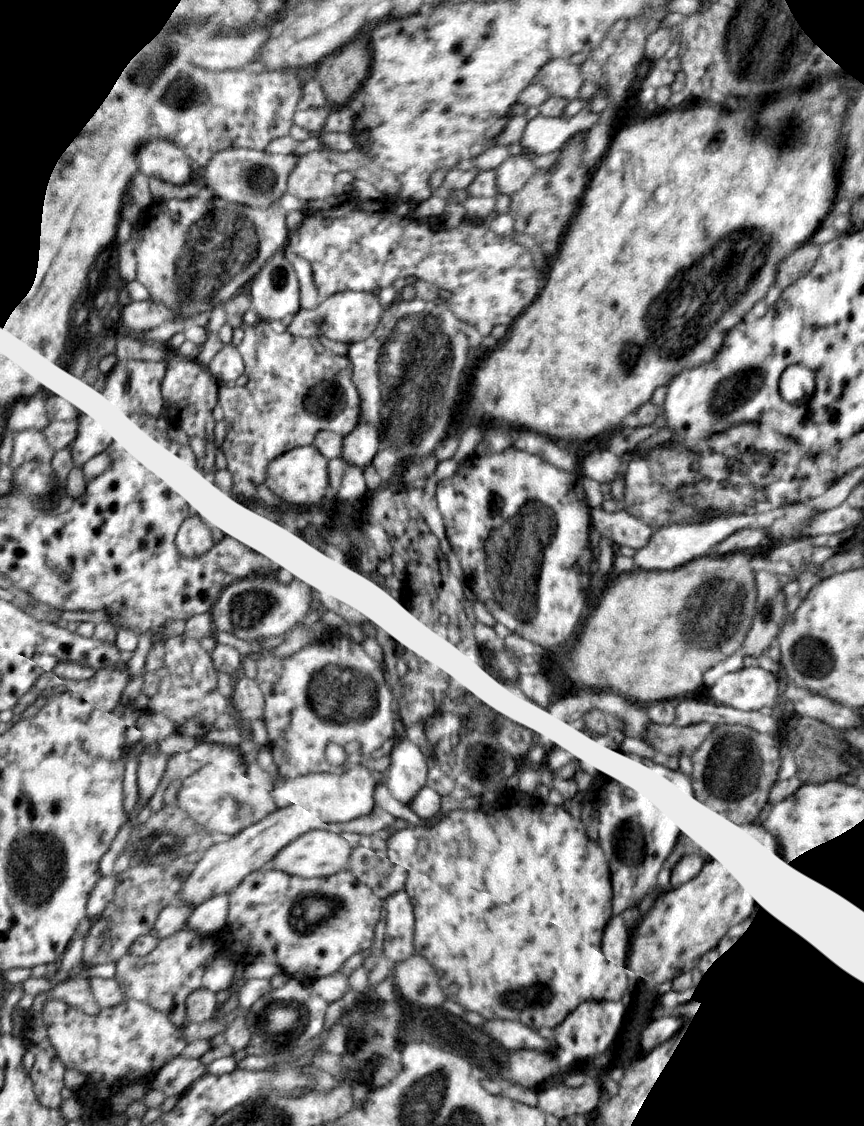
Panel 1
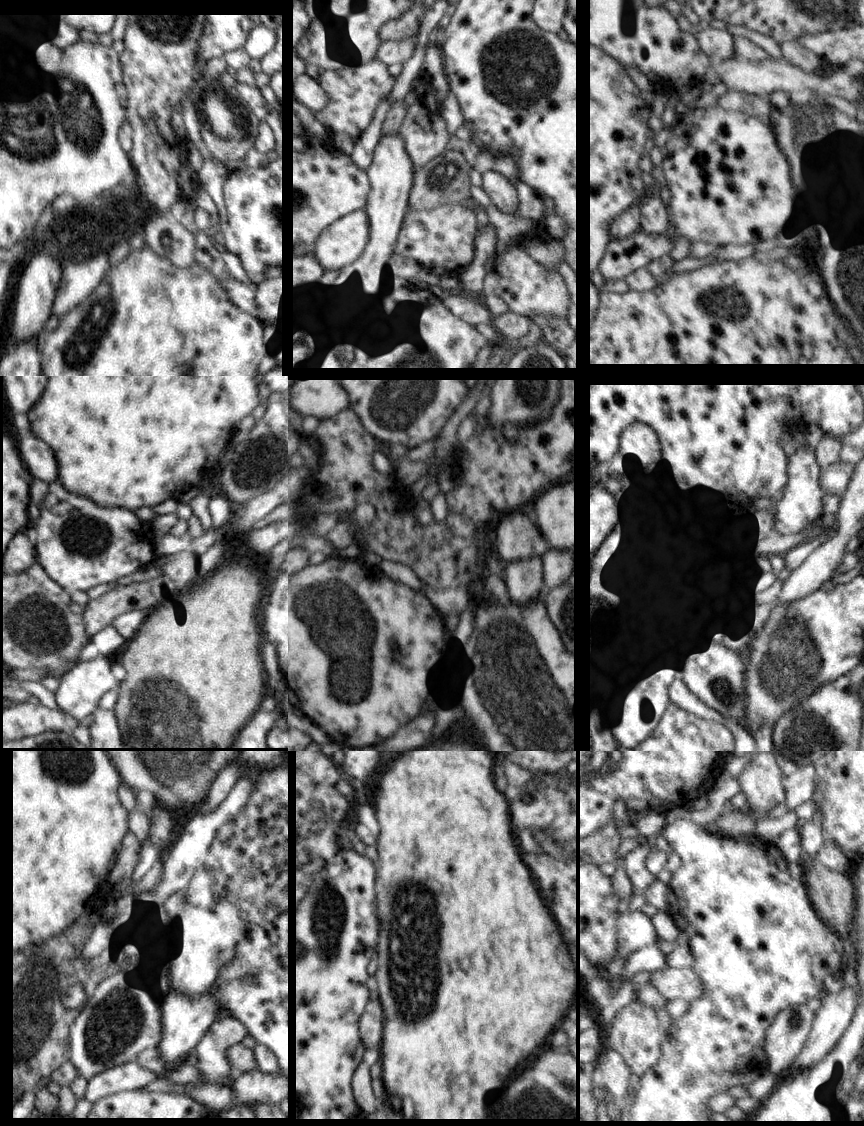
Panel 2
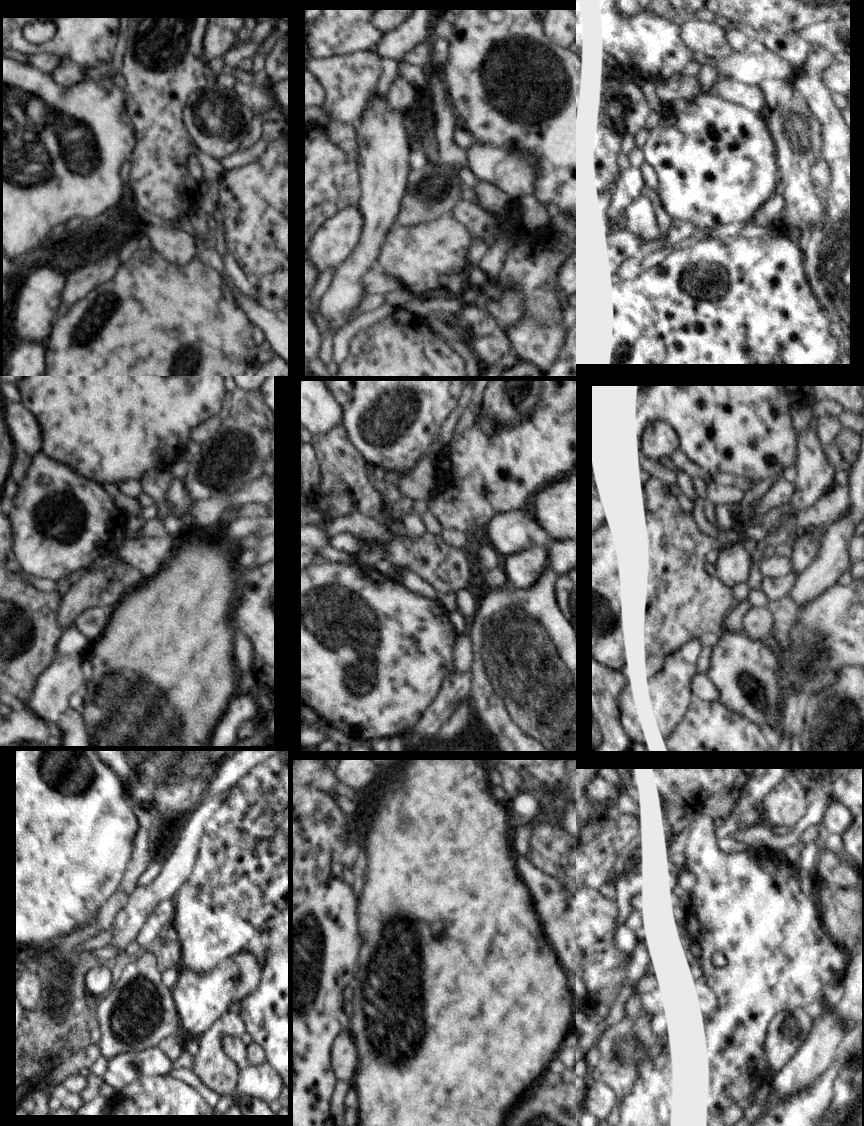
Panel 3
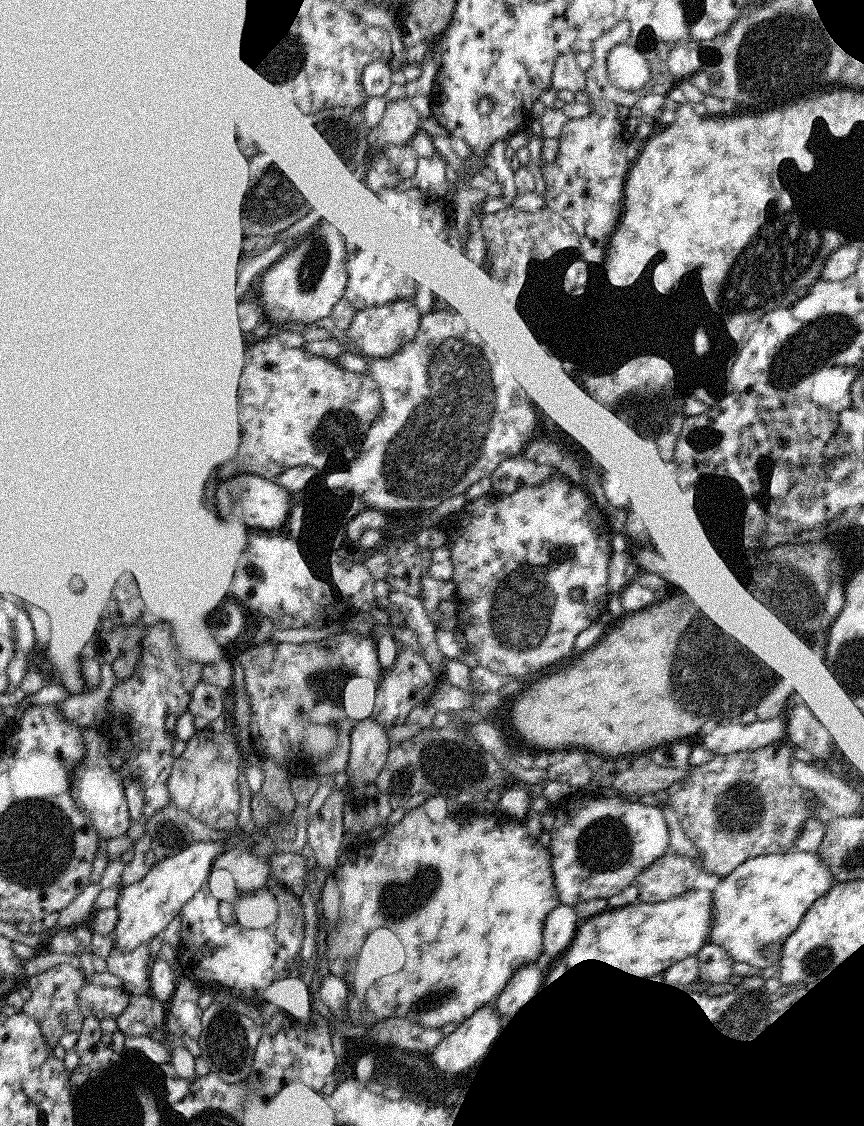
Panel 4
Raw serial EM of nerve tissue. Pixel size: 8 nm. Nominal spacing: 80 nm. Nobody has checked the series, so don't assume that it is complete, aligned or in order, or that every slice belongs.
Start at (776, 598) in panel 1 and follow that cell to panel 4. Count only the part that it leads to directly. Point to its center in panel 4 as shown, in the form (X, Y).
(773, 705)

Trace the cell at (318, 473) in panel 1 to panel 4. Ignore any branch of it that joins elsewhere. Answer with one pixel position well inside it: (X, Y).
(250, 501)

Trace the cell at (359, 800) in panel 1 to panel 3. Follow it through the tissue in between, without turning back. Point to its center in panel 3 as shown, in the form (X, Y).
(383, 161)

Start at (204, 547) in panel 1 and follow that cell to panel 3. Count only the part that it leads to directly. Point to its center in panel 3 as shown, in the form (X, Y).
(659, 441)

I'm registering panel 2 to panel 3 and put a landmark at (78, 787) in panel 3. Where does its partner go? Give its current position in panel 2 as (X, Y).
(82, 784)

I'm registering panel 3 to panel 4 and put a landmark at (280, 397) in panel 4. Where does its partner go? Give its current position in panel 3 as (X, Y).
(676, 598)

